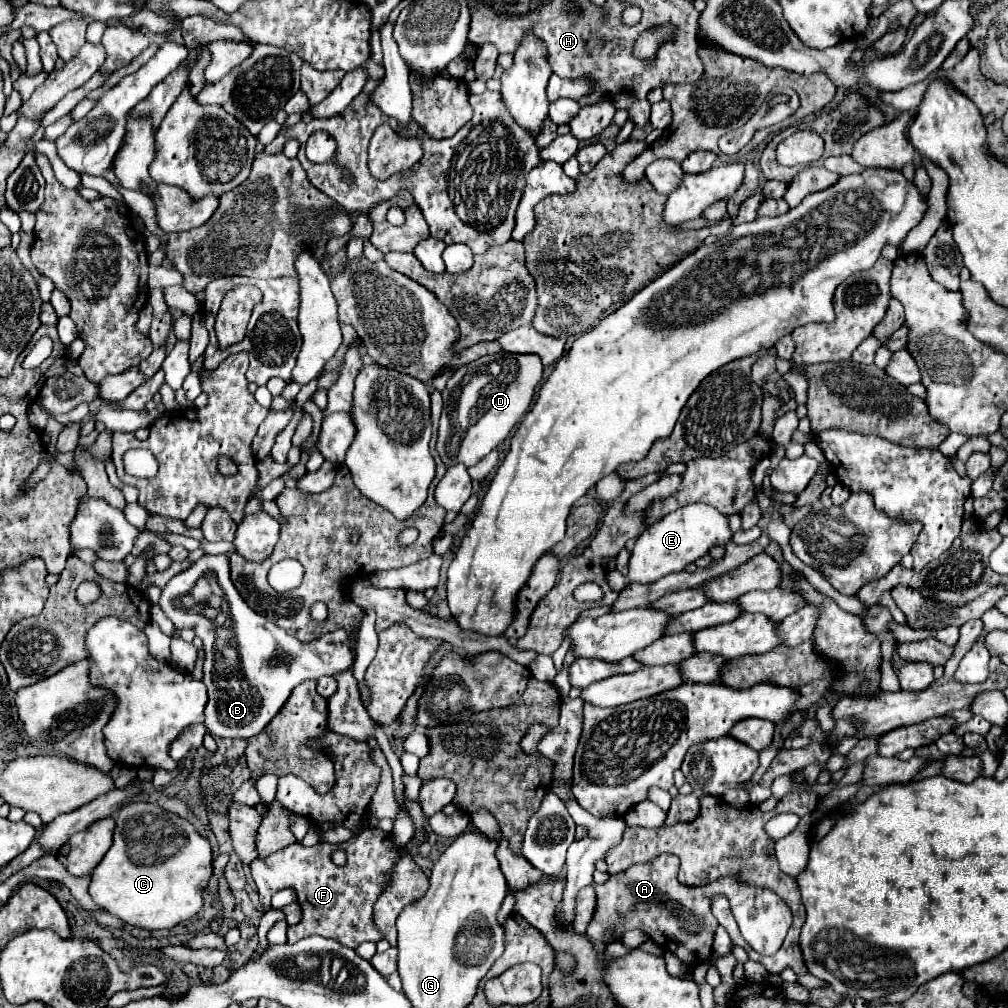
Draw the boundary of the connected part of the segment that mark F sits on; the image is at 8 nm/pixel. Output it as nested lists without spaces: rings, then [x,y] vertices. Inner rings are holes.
[[[361,828],[357,836],[353,836],[351,840],[343,842],[343,844],[315,844],[311,848],[305,846],[285,846],[279,852],[275,852],[269,860],[255,860],[249,868],[251,874],[255,878],[257,884],[260,903],[267,908],[271,907],[272,896],[279,890],[279,884],[289,886],[297,892],[299,898],[299,906],[303,912],[303,918],[297,926],[291,926],[287,930],[287,942],[293,944],[305,936],[325,936],[325,938],[333,938],[349,948],[357,948],[357,944],[361,942],[372,941],[377,943],[383,939],[381,933],[377,933],[377,929],[372,922],[373,908],[377,896],[381,894],[381,888],[385,888],[387,880],[389,880],[389,868],[393,868],[397,856],[401,854],[401,848],[397,848],[389,834],[385,834],[379,828]],[[335,850],[345,850],[347,854],[347,862],[345,866],[337,866],[331,860],[331,854]]]

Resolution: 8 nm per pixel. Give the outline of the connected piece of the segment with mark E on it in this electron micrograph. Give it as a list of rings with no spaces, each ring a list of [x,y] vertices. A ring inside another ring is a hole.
[[[687,504],[667,516],[663,516],[657,524],[651,524],[635,542],[629,558],[629,571],[623,576],[616,570],[607,572],[609,586],[616,592],[622,591],[629,583],[653,584],[659,578],[685,570],[691,562],[709,552],[715,544],[727,544],[731,540],[731,530],[727,524],[727,516],[717,512],[707,504]]]

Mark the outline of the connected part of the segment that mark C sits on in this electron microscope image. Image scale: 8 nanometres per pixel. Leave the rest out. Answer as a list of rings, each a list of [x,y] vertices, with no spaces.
[[[147,802],[125,804],[119,810],[115,822],[117,826],[113,834],[113,846],[91,872],[89,894],[93,902],[125,924],[147,930],[173,928],[179,922],[193,918],[203,906],[203,886],[209,882],[213,872],[213,852],[209,840],[201,836],[191,822]]]

